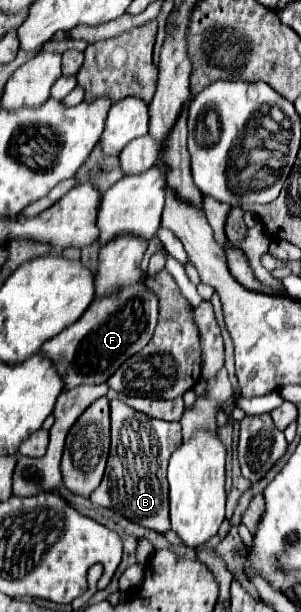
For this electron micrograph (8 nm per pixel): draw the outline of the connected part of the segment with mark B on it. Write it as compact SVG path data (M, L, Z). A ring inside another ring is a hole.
M114 397L110 399L110 425L112 445L106 473L96 493L92 493L96 507L106 507L146 529L166 533L170 529L166 465L170 455L182 445L180 423L152 419Z

